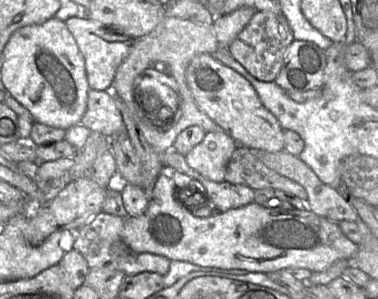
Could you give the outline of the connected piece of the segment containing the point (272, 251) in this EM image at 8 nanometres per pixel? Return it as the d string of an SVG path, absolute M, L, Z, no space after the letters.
M164 171L150 192L145 211L139 216L125 218L122 238L130 249L138 253L153 253L165 256L171 261L186 261L206 267L238 268L262 273L285 268L305 268L312 272L321 272L338 260L352 258L358 250L358 245L344 235L339 223L319 216L311 210L263 206L255 201L225 212L213 212L209 217L194 216L191 209L181 199L177 199L175 183L169 171Z

